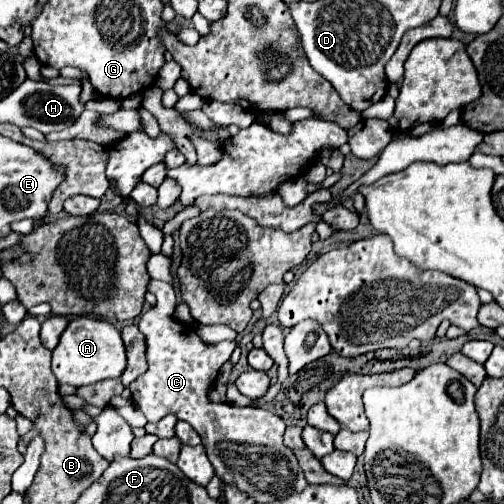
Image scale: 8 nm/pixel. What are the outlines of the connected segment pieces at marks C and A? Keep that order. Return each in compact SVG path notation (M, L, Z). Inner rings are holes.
M150 281L148 291L152 291L156 295L156 305L148 313L144 313L140 317L140 323L138 323L140 331L146 335L148 371L144 375L140 375L136 381L132 381L128 387L136 407L146 415L146 419L150 423L160 421L164 415L170 415L170 413L176 415L178 419L188 421L198 431L198 435L202 437L202 445L208 453L210 463L214 465L216 475L226 485L234 485L234 487L242 489L242 493L246 493L248 497L254 497L256 503L282 499L282 497L288 497L292 493L302 493L302 489L306 489L308 483L306 483L306 477L298 465L298 459L294 457L294 451L288 449L282 441L284 431L286 431L284 419L272 411L262 409L262 407L236 407L230 403L212 403L208 397L208 389L214 383L222 363L230 359L230 353L234 351L236 341L222 341L218 345L206 345L196 335L196 329L182 325L174 319L176 293L174 293L174 287L170 283Z
M88 315L74 317L66 331L60 337L60 343L52 351L52 371L58 379L58 385L92 385L102 379L118 379L126 369L126 351L124 341L116 327L108 321L100 321Z

